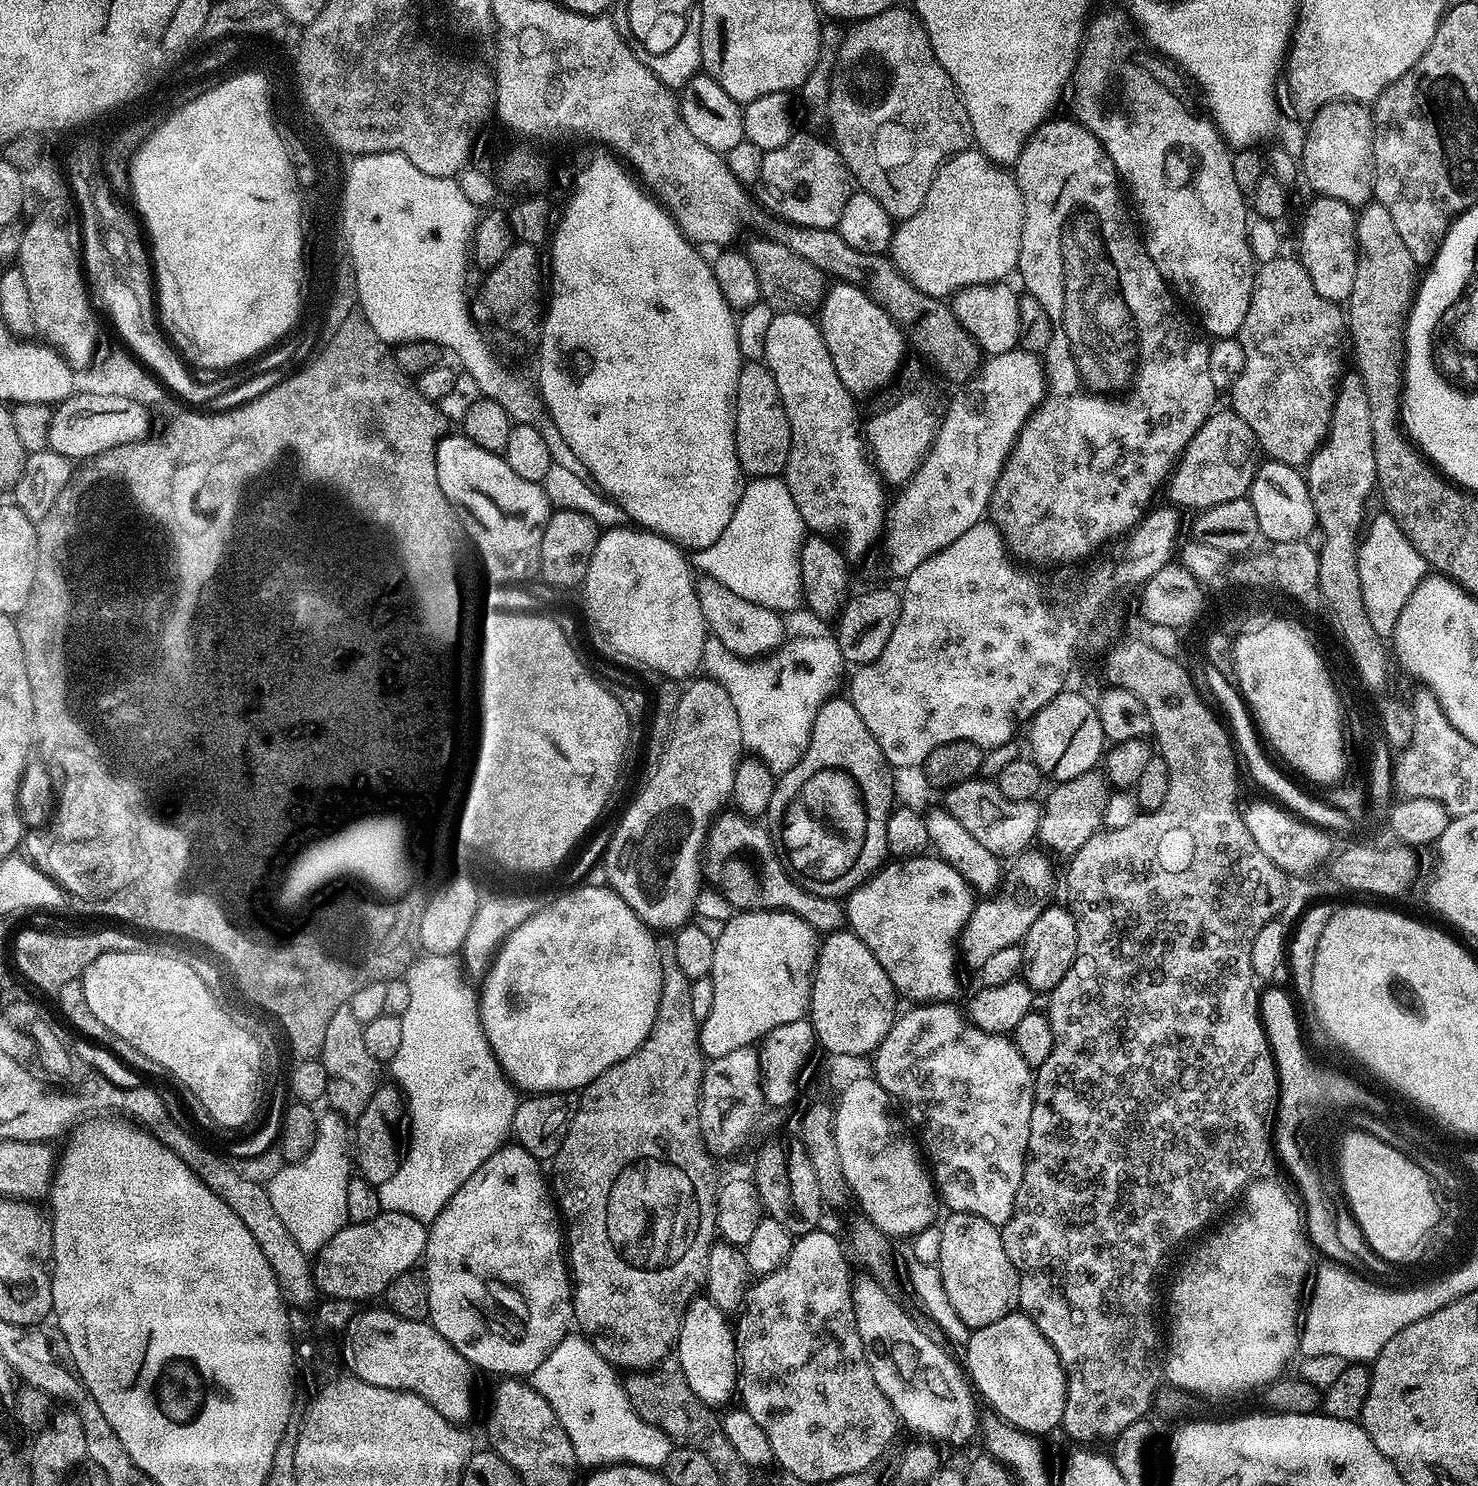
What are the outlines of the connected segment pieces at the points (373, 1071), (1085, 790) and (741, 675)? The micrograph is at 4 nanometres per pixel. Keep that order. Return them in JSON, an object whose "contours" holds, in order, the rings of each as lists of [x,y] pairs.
{"contours":[[[[348,1003],[338,1006],[326,1025],[326,1039],[322,1041],[318,1057],[328,1075],[327,1107],[344,1118],[358,1118],[362,1115],[370,1098],[374,1098],[374,1094],[382,1086],[382,1064],[366,1050],[366,1042],[362,1038],[363,1029],[364,1025],[358,1022],[358,1018],[354,1018],[354,1010],[350,1010]]],[[[1093,770],[1078,774],[1078,778],[1061,780],[1053,788],[1056,789],[1049,794],[1048,801],[1042,804],[1038,840],[1045,844],[1045,849],[1071,854],[1077,852],[1095,832],[1101,831],[1110,785],[1103,771]]],[[[835,635],[828,636],[796,636],[788,638],[783,652],[772,660],[758,664],[742,664],[724,660],[724,666],[718,668],[724,676],[721,686],[730,694],[730,702],[734,702],[734,710],[738,710],[738,726],[742,730],[742,742],[753,757],[758,758],[774,774],[791,773],[792,767],[802,758],[806,746],[810,742],[810,734],[814,726],[814,718],[818,718],[818,710],[837,695],[836,687],[840,684],[840,675],[846,669],[846,661],[842,658],[842,650],[838,646]]]]}

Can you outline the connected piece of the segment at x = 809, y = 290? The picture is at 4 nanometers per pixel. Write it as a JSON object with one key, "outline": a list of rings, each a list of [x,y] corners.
{"outline":[[[759,239],[746,248],[746,254],[754,266],[754,274],[758,274],[761,301],[776,312],[815,313],[824,302],[826,291],[824,273],[818,270],[818,266],[806,262],[806,258],[794,254],[794,250],[782,246],[776,240]]]}

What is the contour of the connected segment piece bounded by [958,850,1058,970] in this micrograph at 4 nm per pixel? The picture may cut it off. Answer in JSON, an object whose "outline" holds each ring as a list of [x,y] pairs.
{"outline":[[[1029,850],[1021,852],[1019,856],[1007,865],[1002,876],[1002,883],[995,893],[981,899],[968,913],[968,921],[962,925],[958,941],[958,948],[964,951],[964,960],[979,970],[982,962],[990,958],[998,950],[1006,950],[1006,946],[1017,946],[1023,941],[1026,930],[1052,903],[1052,891],[1058,888],[1058,872],[1052,869],[1052,864],[1043,856],[1043,851]]]}

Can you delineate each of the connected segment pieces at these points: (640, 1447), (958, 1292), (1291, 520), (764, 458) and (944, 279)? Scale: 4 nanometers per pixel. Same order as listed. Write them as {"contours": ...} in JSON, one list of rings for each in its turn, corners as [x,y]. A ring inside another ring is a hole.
{"contours":[[[[569,1334],[550,1350],[550,1354],[530,1373],[530,1383],[562,1422],[570,1446],[574,1446],[576,1463],[581,1469],[595,1470],[618,1464],[633,1464],[636,1468],[663,1469],[674,1447],[672,1439],[662,1430],[650,1426],[630,1406],[617,1369],[594,1350],[591,1341]],[[617,1376],[617,1377],[616,1377]]],[[[949,1211],[948,1217],[939,1225],[940,1260],[938,1267],[946,1298],[958,1313],[958,1318],[966,1322],[969,1330],[990,1326],[998,1318],[1006,1318],[1017,1311],[1020,1303],[1020,1275],[1016,1273],[1010,1254],[1002,1246],[1000,1228],[978,1218],[978,1214]]],[[[1277,460],[1261,463],[1252,479],[1250,499],[1254,514],[1258,514],[1260,536],[1272,544],[1304,540],[1311,528],[1316,526],[1314,502],[1310,502],[1310,490],[1305,473]]],[[[748,362],[738,374],[738,386],[734,397],[736,414],[736,453],[745,477],[779,477],[784,471],[792,449],[792,431],[782,406],[778,382],[763,362]]],[[[979,150],[960,152],[956,156],[951,156],[951,158],[946,160],[943,166],[936,171],[935,178],[930,182],[930,190],[926,194],[926,202],[922,202],[918,214],[914,214],[909,220],[901,220],[895,225],[892,234],[890,259],[892,263],[895,264],[896,269],[901,272],[911,284],[918,286],[918,290],[922,290],[931,296],[948,298],[959,292],[961,288],[967,288],[969,284],[991,284],[993,282],[1000,282],[1005,279],[1004,275],[1006,275],[1011,268],[1013,271],[1020,263],[1020,238],[1022,236],[1023,217],[1024,203],[1022,202],[1022,194],[1016,185],[1015,175],[1013,175],[1011,171],[993,164],[992,161]]]]}

